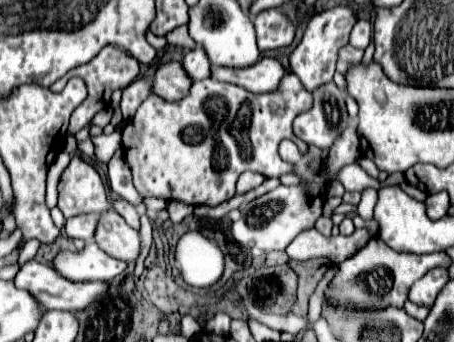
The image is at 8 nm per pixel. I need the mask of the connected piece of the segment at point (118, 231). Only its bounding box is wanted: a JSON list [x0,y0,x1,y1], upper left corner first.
[95,208,141,262]

